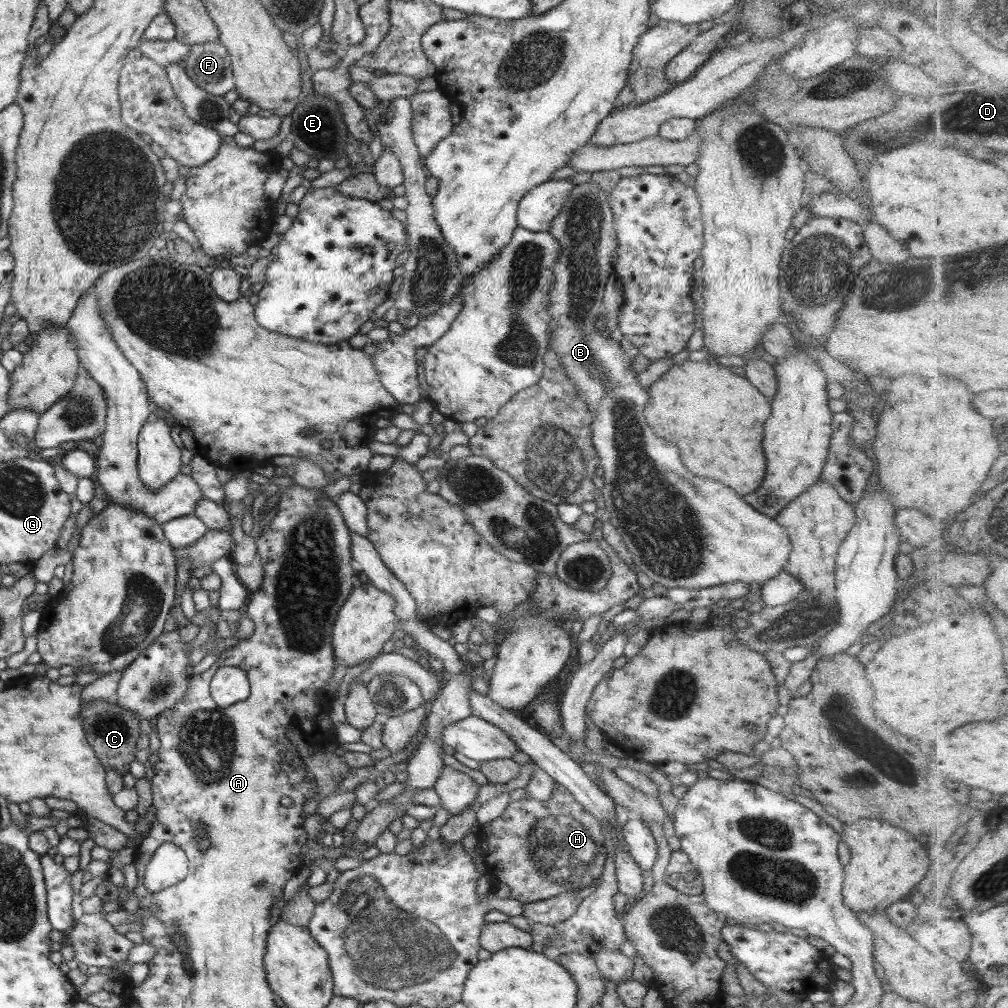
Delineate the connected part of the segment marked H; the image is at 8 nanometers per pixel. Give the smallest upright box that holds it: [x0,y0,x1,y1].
[475,784,606,903]

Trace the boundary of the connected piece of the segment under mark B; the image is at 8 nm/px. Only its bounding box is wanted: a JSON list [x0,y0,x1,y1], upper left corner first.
[547,182,791,589]

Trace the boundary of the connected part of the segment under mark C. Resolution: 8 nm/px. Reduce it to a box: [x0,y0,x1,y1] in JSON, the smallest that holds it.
[79,699,139,777]

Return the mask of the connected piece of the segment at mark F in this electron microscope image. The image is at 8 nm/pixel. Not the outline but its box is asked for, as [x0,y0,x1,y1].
[185,40,234,96]

